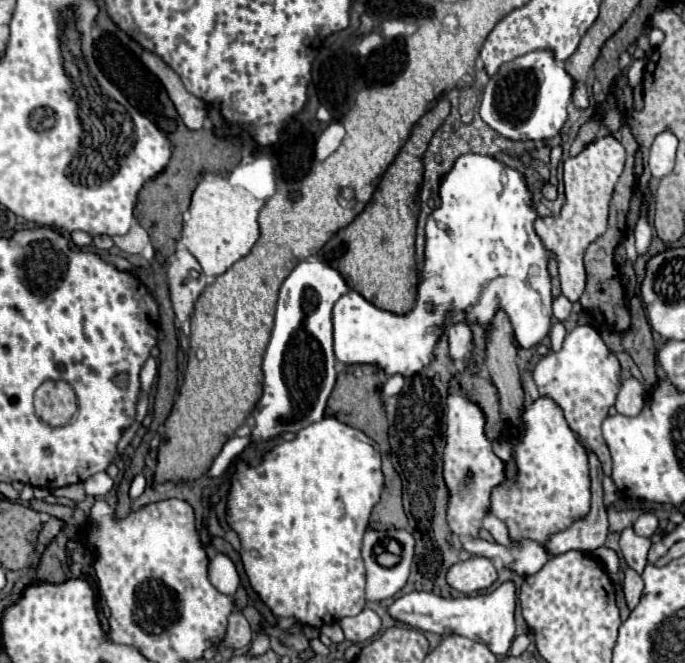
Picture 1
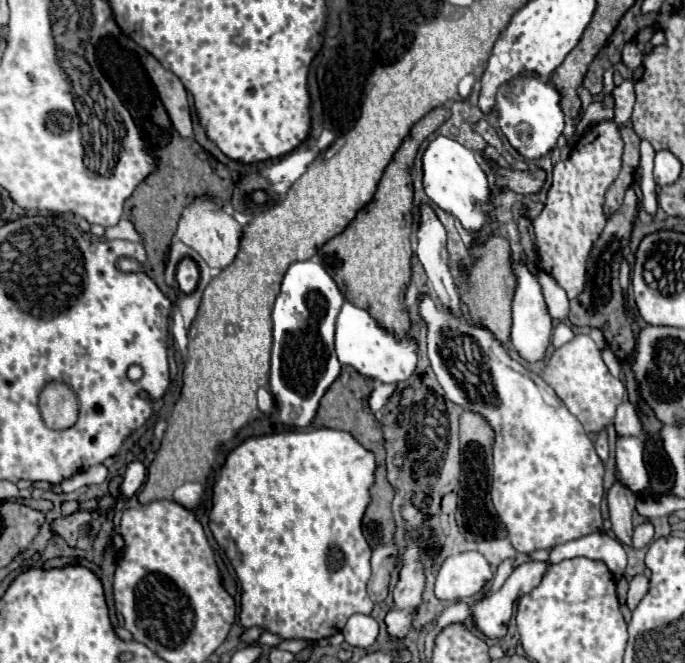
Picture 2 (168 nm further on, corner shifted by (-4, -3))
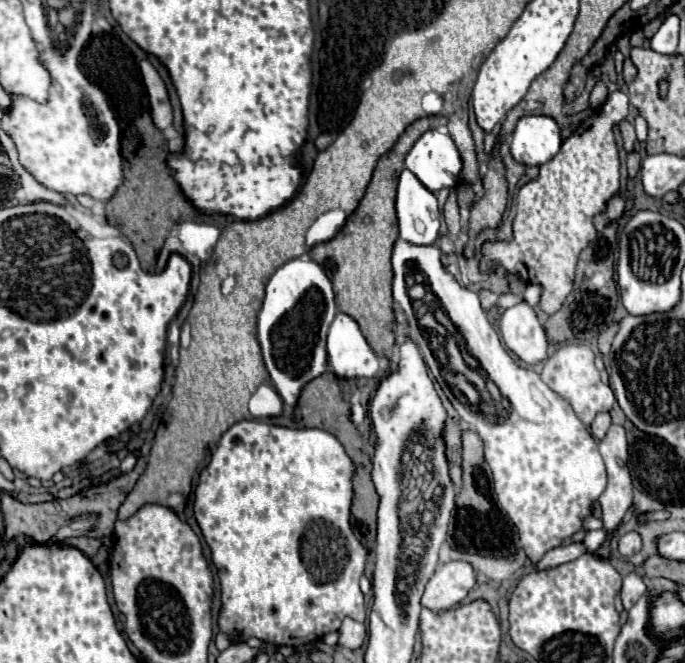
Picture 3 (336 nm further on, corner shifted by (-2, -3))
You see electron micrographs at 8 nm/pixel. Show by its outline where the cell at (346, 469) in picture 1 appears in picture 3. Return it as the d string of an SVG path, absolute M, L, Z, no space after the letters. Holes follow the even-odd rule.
M240 421L222 435L194 491L194 517L212 551L222 585L220 631L232 633L240 629L242 641L258 637L274 645L294 647L338 631L344 617L366 619L358 579L364 573L368 551L350 527L354 471L356 465L342 443L324 429L288 429L258 421ZM326 527L332 527L336 535L328 535Z

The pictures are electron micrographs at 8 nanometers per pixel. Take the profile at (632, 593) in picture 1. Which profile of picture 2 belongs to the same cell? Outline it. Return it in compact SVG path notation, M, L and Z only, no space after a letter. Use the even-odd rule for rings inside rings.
M636 575L630 581L630 589L628 589L628 609L634 611L636 605L642 601L642 597L648 591L648 577L646 575Z

